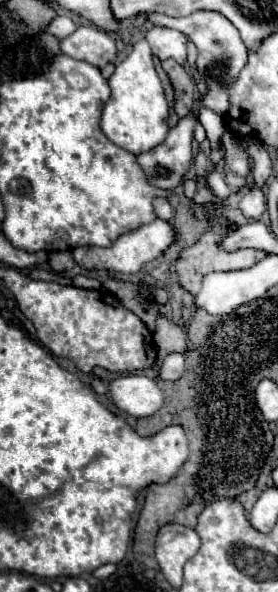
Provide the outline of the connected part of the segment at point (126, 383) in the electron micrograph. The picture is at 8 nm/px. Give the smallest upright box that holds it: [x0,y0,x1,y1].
[110,376,164,418]

